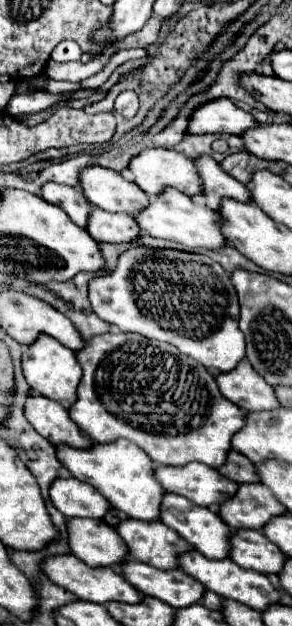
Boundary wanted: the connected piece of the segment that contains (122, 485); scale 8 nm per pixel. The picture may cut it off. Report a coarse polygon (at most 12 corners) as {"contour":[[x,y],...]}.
{"contour":[[132,441],[56,447],[62,465],[138,521],[160,521],[164,487]]}

